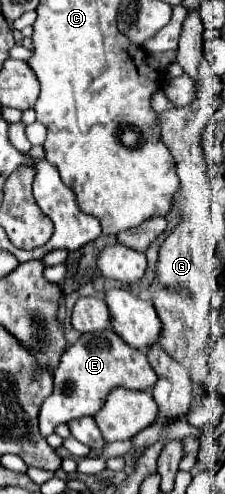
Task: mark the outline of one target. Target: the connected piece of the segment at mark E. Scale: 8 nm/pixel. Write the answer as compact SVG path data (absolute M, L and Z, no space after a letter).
M114 330L82 334L76 344L68 346L62 354L62 362L54 372L54 392L44 400L40 410L40 432L48 436L54 432L58 424L94 416L106 402L106 396L112 388L128 388L128 390L152 390L156 382L156 374L148 364L148 358L118 338Z

